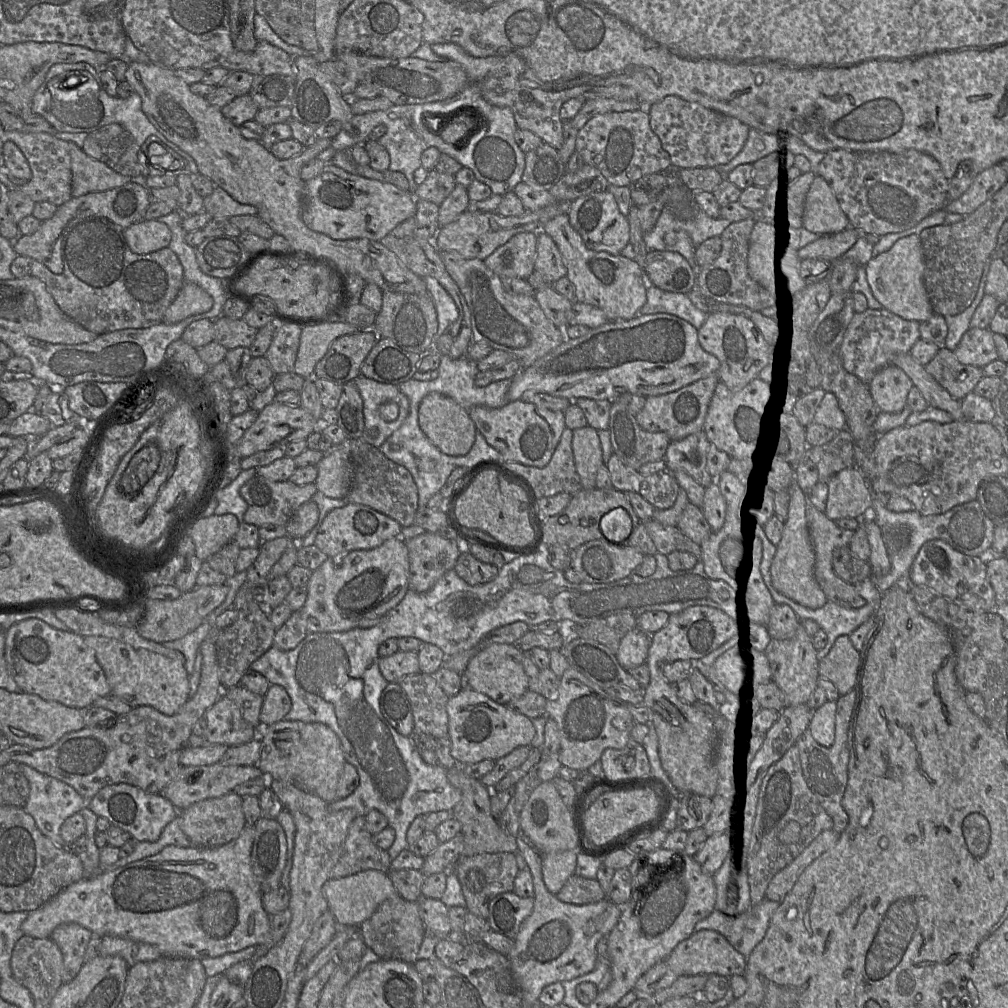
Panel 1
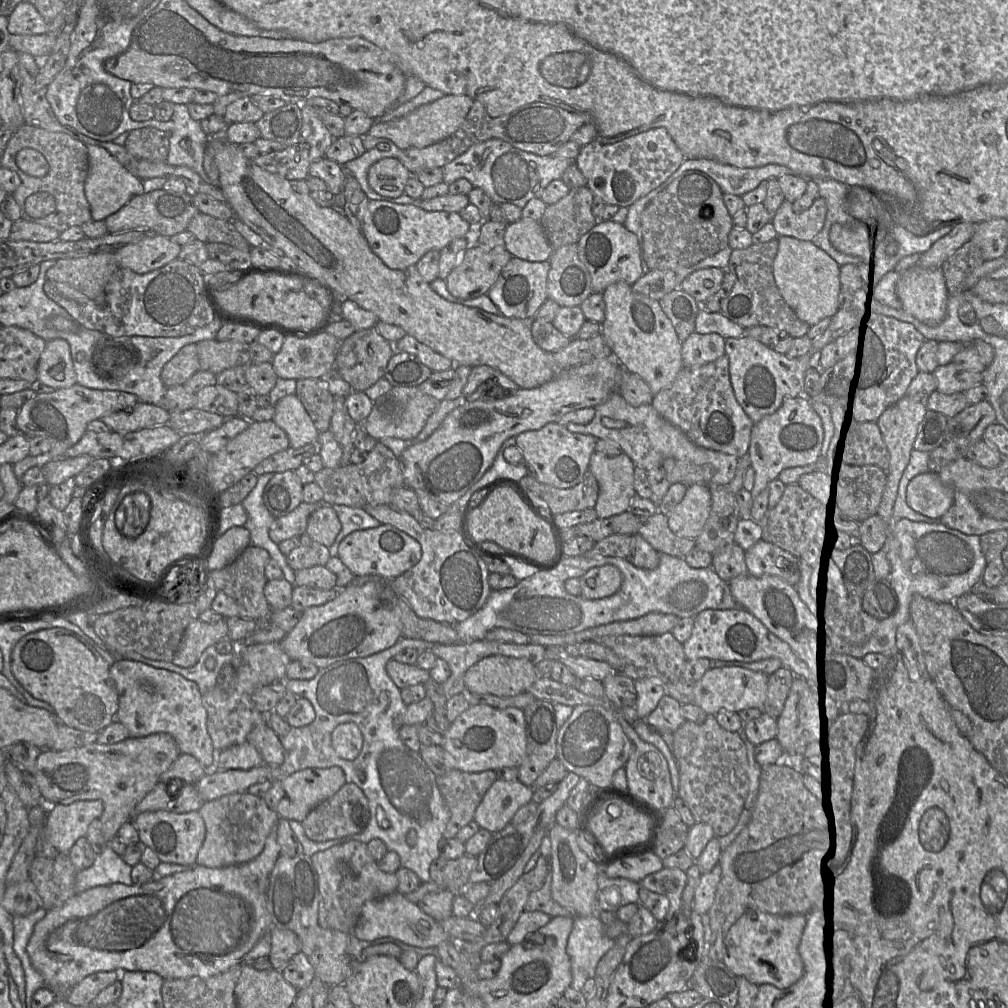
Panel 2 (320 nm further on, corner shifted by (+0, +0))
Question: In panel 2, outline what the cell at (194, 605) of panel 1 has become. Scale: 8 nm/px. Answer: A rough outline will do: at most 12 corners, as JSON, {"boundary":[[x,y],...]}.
{"boundary":[[199,618],[184,631],[172,663],[193,667],[208,647],[227,638],[227,619]]}

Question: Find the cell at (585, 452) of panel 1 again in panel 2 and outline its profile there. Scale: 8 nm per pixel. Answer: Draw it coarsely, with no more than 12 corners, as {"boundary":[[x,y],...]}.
{"boundary":[[595,451],[589,470],[599,519],[629,510],[635,465],[624,452]]}

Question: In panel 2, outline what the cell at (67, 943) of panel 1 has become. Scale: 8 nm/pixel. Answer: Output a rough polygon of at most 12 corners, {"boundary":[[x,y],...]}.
{"boundary":[[116,971],[88,975],[71,989],[73,1007],[90,1006],[117,979]]}

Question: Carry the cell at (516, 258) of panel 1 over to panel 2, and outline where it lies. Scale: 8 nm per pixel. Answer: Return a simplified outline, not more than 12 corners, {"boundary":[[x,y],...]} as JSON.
{"boundary":[[512,257],[487,295],[531,321],[548,299],[549,261]]}

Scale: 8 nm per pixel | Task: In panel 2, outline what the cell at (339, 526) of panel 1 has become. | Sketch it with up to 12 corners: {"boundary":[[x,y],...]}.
{"boundary":[[390,524],[357,530],[337,557],[356,577],[391,581],[421,559]]}

